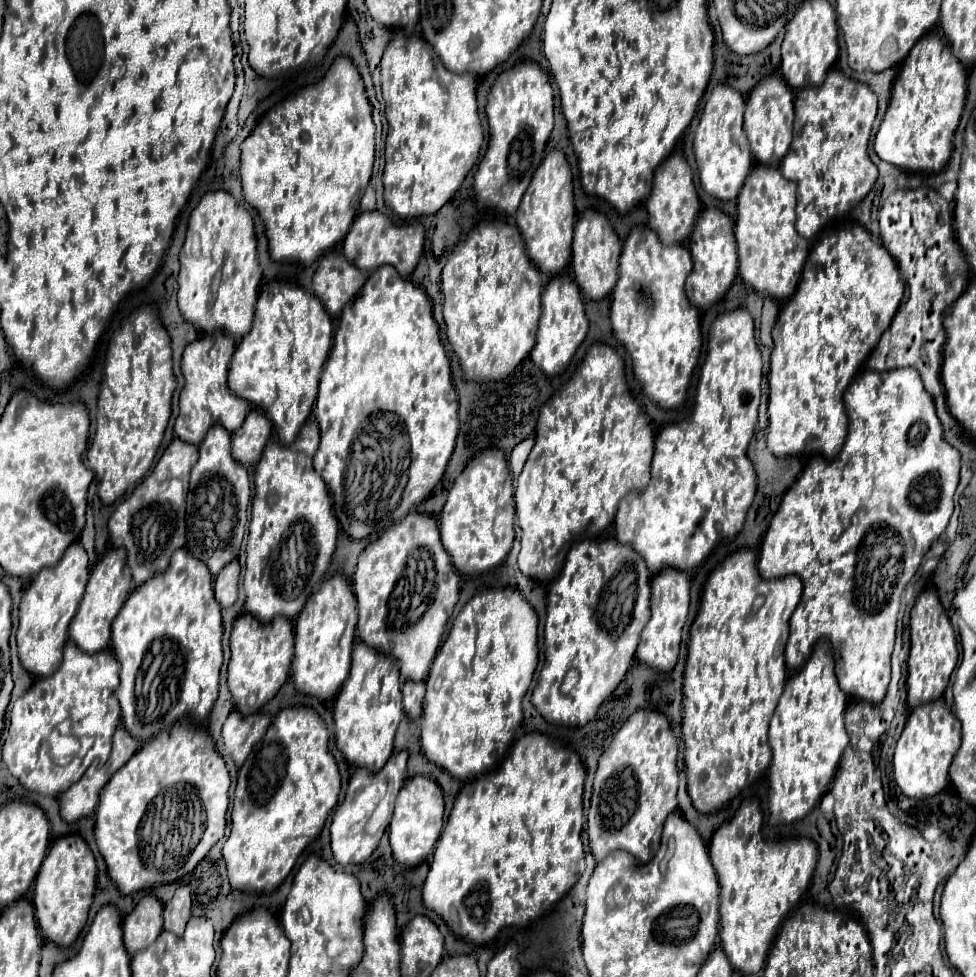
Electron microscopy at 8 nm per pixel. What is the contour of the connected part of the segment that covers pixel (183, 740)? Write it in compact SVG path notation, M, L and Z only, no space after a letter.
M178 721L174 729L144 743L138 753L112 775L108 785L100 791L96 807L96 843L106 861L108 875L120 893L130 895L190 875L208 851L224 837L228 787L230 775L226 763L204 729L194 727L188 721Z

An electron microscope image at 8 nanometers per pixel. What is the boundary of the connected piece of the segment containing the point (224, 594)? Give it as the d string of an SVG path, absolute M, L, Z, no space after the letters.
M234 559L216 577L214 595L222 607L230 607L238 599L238 575L240 575L240 563L238 563L238 559Z

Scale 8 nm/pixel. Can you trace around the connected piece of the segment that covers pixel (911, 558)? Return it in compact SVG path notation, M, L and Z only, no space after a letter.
M896 367L890 371L868 371L868 373L860 375L846 389L844 403L846 403L846 413L848 413L850 425L848 425L848 435L846 435L846 441L844 441L838 457L828 461L822 455L820 457L814 455L808 461L808 465L804 467L802 475L796 479L796 483L786 491L786 495L764 535L764 541L760 547L760 557L758 557L758 571L764 579L780 579L786 575L798 575L804 583L800 603L790 617L790 639L786 643L786 667L790 671L800 669L800 665L804 665L804 661L808 661L808 657L812 655L812 649L816 647L816 643L828 641L832 647L832 655L834 655L834 663L836 663L836 679L840 683L840 689L864 703L878 705L884 699L884 695L888 691L888 683L890 683L890 655L892 655L892 647L894 647L894 639L896 639L900 597L902 597L902 591L908 585L908 581L918 571L922 557L926 555L930 545L942 535L942 531L946 529L946 525L950 521L950 515L954 511L954 493L956 493L956 485L958 485L958 473L960 473L960 453L944 441L942 425L940 425L940 419L936 417L936 407L934 407L932 395L924 389L920 375L914 367Z

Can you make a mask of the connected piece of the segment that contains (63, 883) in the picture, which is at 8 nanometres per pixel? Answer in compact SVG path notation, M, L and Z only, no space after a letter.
M66 835L56 839L34 883L34 915L44 939L70 947L86 925L92 897L96 891L96 859L80 835Z

